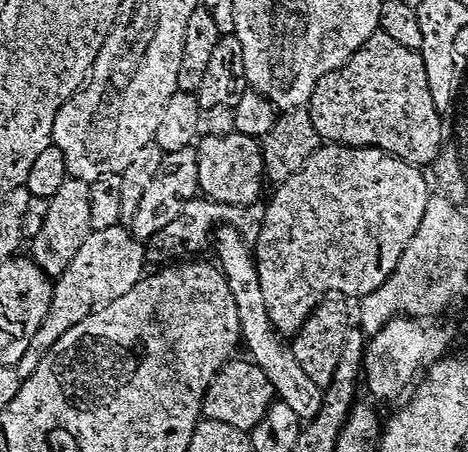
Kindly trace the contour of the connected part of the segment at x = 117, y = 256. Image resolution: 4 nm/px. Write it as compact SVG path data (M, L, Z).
M118 224L109 228L90 230L87 240L75 252L75 260L67 264L65 271L53 282L53 295L51 304L47 308L47 316L43 316L41 326L35 328L35 336L27 344L27 352L19 356L16 364L18 376L24 380L35 372L39 360L45 355L45 351L67 332L79 320L93 313L99 306L111 304L111 300L119 300L123 292L131 292L135 284L143 276L146 269L145 246L142 239L137 238L124 225Z

